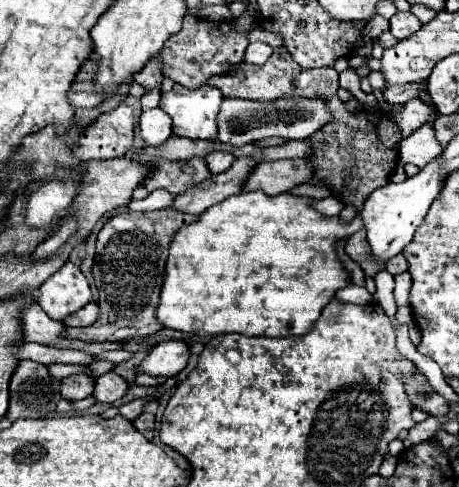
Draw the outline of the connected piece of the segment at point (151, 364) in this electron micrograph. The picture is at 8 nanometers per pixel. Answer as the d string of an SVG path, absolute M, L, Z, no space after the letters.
M165 341L145 357L145 361L139 365L139 373L173 377L187 367L189 357L191 351L185 341Z

